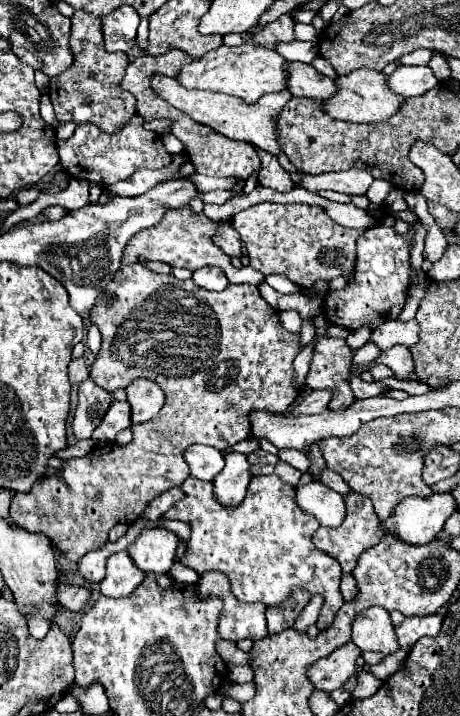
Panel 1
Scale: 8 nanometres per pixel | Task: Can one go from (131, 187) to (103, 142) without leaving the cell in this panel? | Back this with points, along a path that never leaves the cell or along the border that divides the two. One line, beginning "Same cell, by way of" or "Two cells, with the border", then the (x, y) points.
Two cells, with the border (103, 186), (129, 179), (141, 168), (164, 170), (164, 167), (172, 164), (173, 156)

